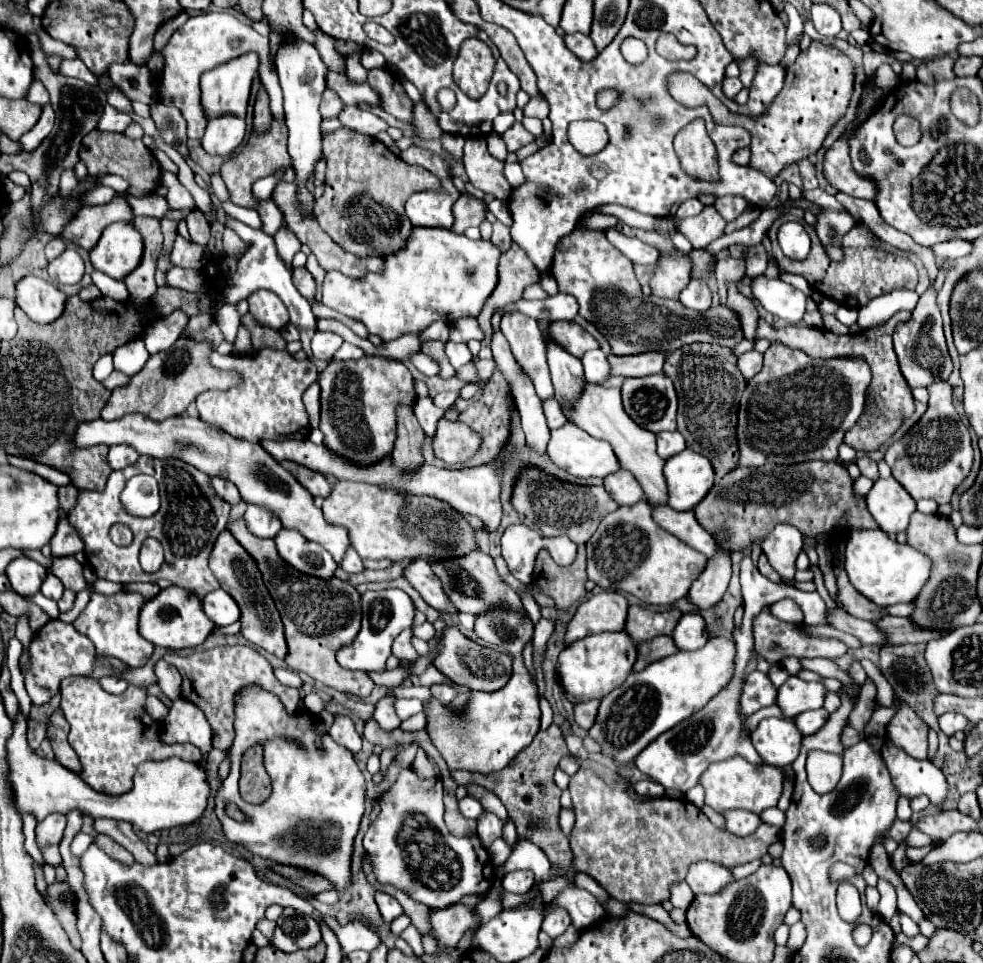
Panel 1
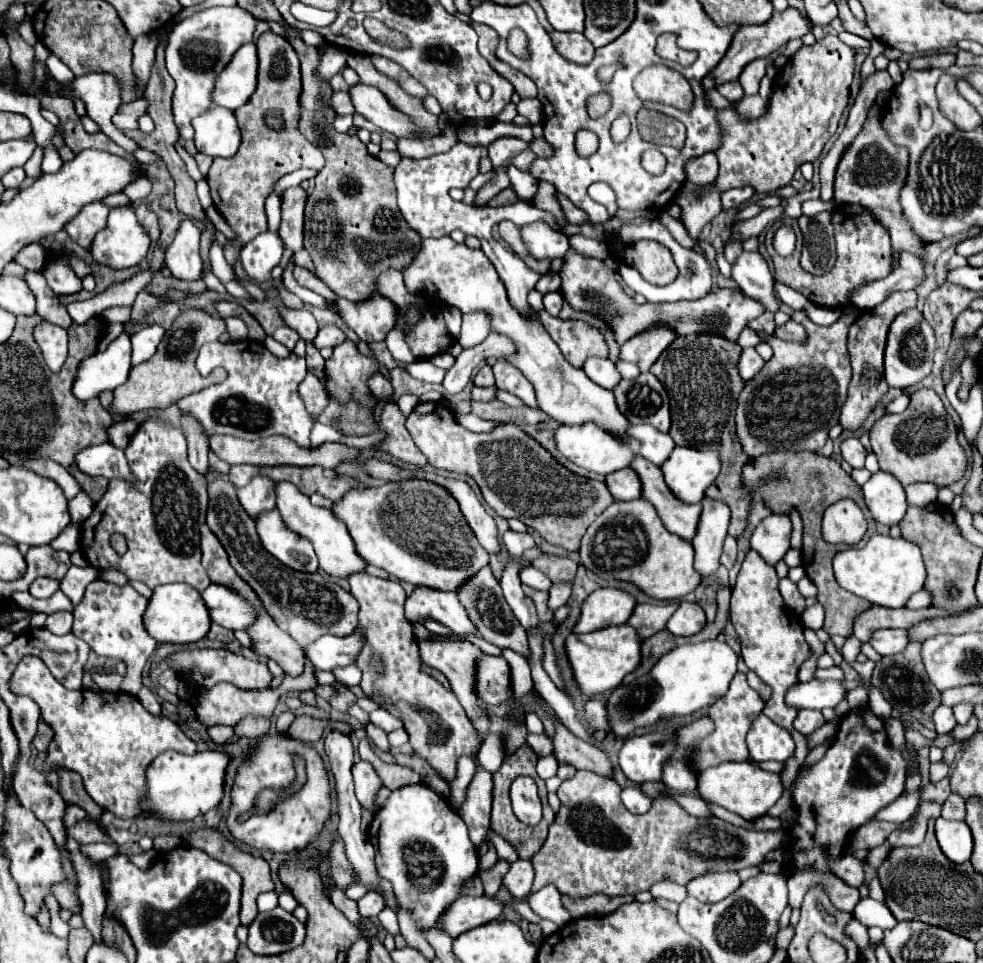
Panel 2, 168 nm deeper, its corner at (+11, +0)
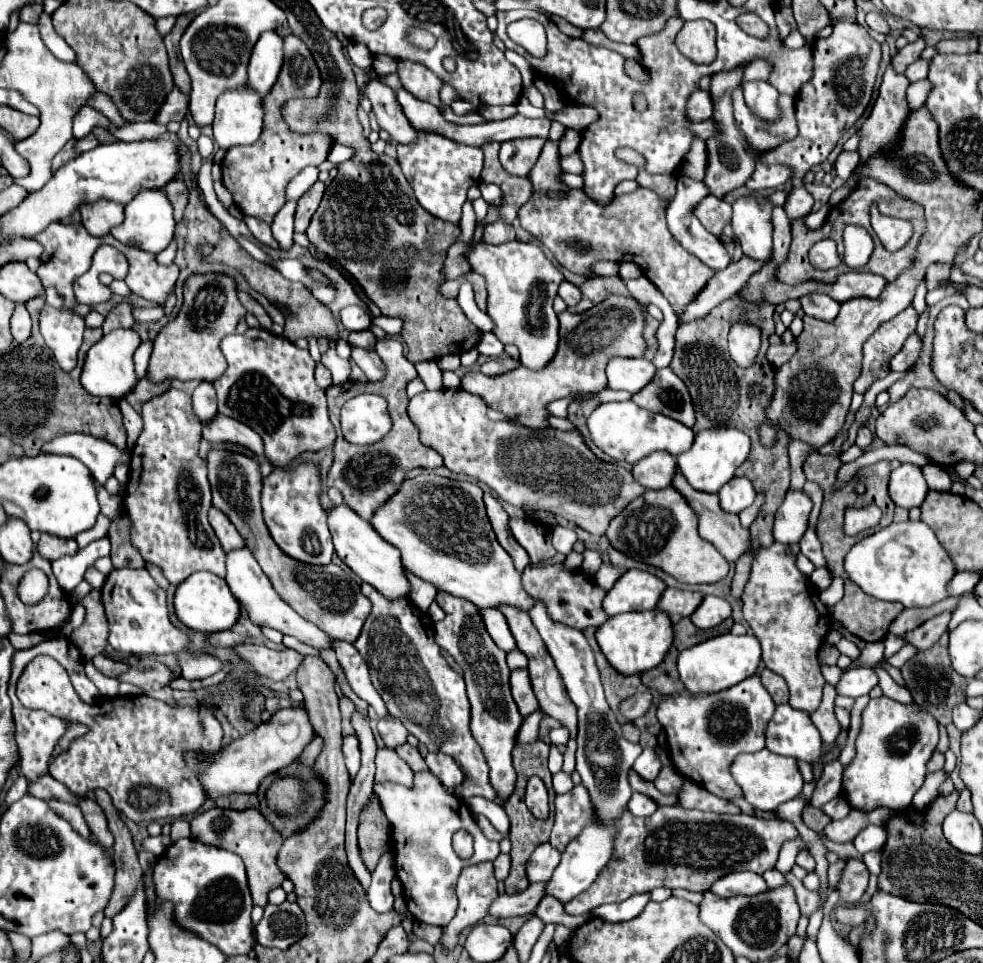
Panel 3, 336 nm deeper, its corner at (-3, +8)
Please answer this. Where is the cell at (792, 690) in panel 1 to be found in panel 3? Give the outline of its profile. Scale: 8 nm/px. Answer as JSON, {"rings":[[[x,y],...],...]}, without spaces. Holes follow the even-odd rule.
{"rings":[[[858,667],[852,671],[844,671],[840,683],[836,685],[836,691],[846,697],[860,697],[868,695],[878,685],[878,675],[874,667]]]}

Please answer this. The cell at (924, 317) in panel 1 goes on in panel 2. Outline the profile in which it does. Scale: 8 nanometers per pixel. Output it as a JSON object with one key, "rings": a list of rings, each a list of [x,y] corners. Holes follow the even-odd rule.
{"rings":[[[908,309],[900,313],[888,331],[886,341],[886,357],[884,357],[884,377],[890,387],[908,389],[916,383],[920,383],[924,377],[932,373],[932,361],[934,361],[934,349],[936,349],[936,337],[930,323],[924,319],[922,311]]]}

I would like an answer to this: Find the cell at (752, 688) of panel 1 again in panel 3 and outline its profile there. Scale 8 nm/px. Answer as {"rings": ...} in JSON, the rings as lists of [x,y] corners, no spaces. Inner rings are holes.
{"rings":[[[748,677],[732,689],[710,695],[670,695],[658,705],[658,721],[666,733],[674,769],[716,797],[734,801],[744,797],[730,775],[730,765],[740,753],[764,749],[766,725],[774,713],[774,701],[760,685],[760,677]]]}

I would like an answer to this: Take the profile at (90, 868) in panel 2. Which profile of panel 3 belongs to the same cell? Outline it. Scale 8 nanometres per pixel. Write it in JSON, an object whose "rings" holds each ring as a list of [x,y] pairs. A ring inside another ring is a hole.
{"rings":[[[46,799],[46,803],[48,803],[48,807],[54,809],[62,819],[66,819],[82,837],[92,839],[92,833],[88,833],[88,825],[86,825],[86,821],[84,821],[84,817],[82,817],[82,813],[80,813],[80,809],[78,809],[76,805],[68,805],[68,803],[58,801],[58,799]]]}

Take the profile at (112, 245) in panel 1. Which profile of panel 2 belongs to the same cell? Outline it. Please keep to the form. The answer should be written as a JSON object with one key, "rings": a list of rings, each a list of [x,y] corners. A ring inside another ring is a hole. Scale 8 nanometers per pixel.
{"rings":[[[122,207],[112,209],[108,215],[108,225],[96,233],[90,255],[94,263],[112,267],[112,269],[128,269],[138,265],[150,247],[150,239],[146,237],[142,225],[134,217],[134,209]]]}

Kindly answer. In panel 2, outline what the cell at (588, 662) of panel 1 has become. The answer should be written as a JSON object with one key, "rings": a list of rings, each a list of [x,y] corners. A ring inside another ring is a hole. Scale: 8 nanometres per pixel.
{"rings":[[[630,625],[604,627],[586,635],[568,635],[564,643],[574,681],[584,695],[600,695],[618,687],[624,675],[632,673],[640,661],[640,637]]]}

